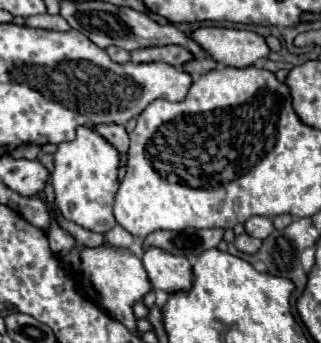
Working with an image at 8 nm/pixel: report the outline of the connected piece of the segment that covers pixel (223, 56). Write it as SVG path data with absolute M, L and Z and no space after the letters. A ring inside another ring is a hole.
M198 28L192 38L210 54L212 60L234 68L248 68L270 54L266 40L252 30Z

